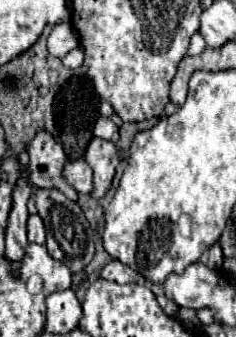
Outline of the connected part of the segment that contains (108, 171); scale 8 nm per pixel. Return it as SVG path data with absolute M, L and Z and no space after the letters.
M92 138L88 148L86 148L84 160L94 170L94 190L90 192L90 196L92 198L102 198L112 184L114 170L116 170L118 160L120 160L118 152L116 152L116 146L108 140Z

